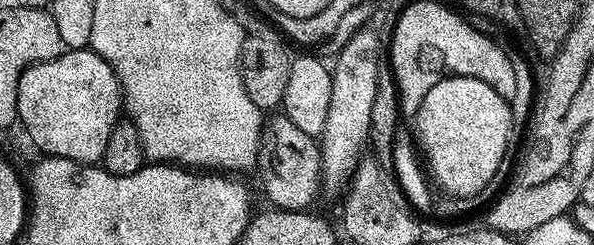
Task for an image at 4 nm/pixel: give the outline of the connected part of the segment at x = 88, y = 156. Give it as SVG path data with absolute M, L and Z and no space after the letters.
M87 48L67 50L55 60L23 71L17 110L23 113L40 153L95 166L102 161L109 134L113 134L113 126L121 119L119 83L109 62L96 52Z

